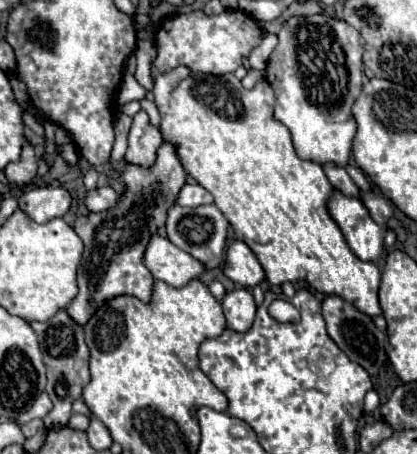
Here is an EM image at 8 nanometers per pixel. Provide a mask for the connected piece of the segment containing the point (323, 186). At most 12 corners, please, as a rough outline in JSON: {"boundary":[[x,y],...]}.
{"boundary":[[155,79],[163,141],[271,285],[305,279],[371,317],[321,165],[265,79]]}

